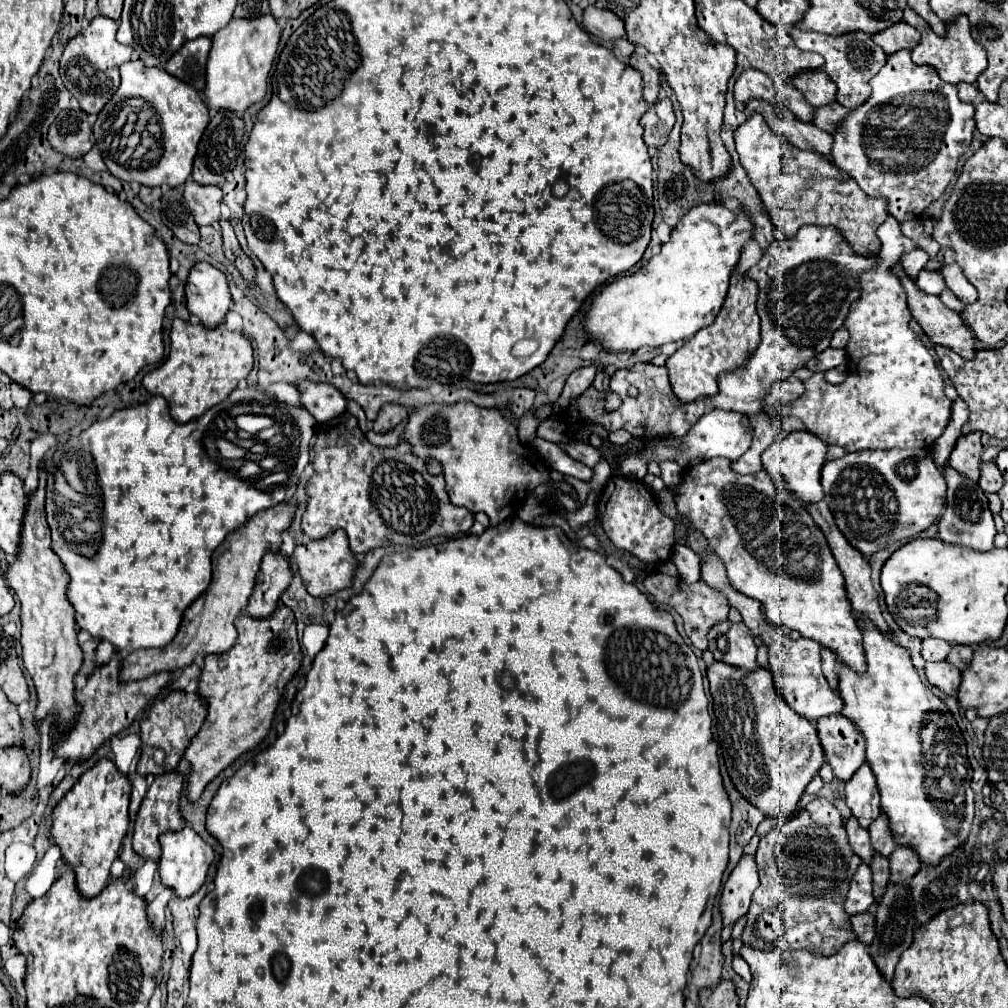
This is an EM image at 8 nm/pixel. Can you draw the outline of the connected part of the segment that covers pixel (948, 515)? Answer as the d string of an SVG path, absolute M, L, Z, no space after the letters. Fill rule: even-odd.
M944 465L942 475L948 483L948 499L946 499L946 509L938 521L938 537L944 539L946 543L956 543L964 547L972 547L976 551L990 551L994 549L994 537L996 537L996 527L992 513L988 509L988 499L986 493L980 489L980 485L964 475L960 475L956 469L950 465Z

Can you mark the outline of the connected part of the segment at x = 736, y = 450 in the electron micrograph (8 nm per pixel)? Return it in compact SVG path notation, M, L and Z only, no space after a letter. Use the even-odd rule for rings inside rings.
M712 409L700 417L700 421L684 435L678 439L680 449L668 449L668 447L642 447L636 453L624 455L620 465L622 465L622 475L632 477L632 479L642 479L646 475L646 463L648 461L676 461L680 467L692 467L694 463L700 463L704 459L712 457L726 457L730 461L736 461L740 455L746 453L746 449L752 443L752 425L750 419L742 413L736 411L724 411L724 409Z

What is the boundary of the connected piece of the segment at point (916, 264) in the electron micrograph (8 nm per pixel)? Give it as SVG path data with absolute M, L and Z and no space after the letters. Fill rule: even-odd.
M917 247L906 255L903 255L899 261L904 267L906 274L910 275L912 279L917 279L920 270L923 269L928 260L928 253Z

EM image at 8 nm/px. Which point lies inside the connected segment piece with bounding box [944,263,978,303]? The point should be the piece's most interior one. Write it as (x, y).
(955, 280)

